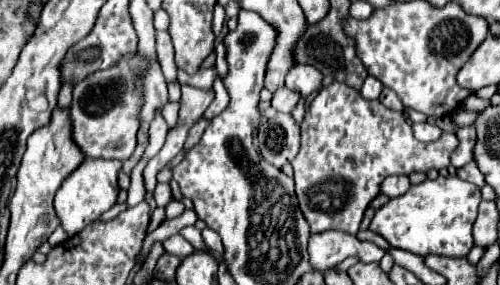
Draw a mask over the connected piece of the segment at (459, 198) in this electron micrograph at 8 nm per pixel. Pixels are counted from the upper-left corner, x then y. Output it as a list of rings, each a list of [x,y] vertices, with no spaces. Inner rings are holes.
[[[461,178],[425,180],[411,186],[409,192],[391,198],[383,208],[379,208],[371,220],[371,230],[381,234],[391,246],[409,250],[417,256],[441,254],[463,258],[473,248],[473,222],[477,218],[477,206],[481,202],[481,190],[471,182]]]

